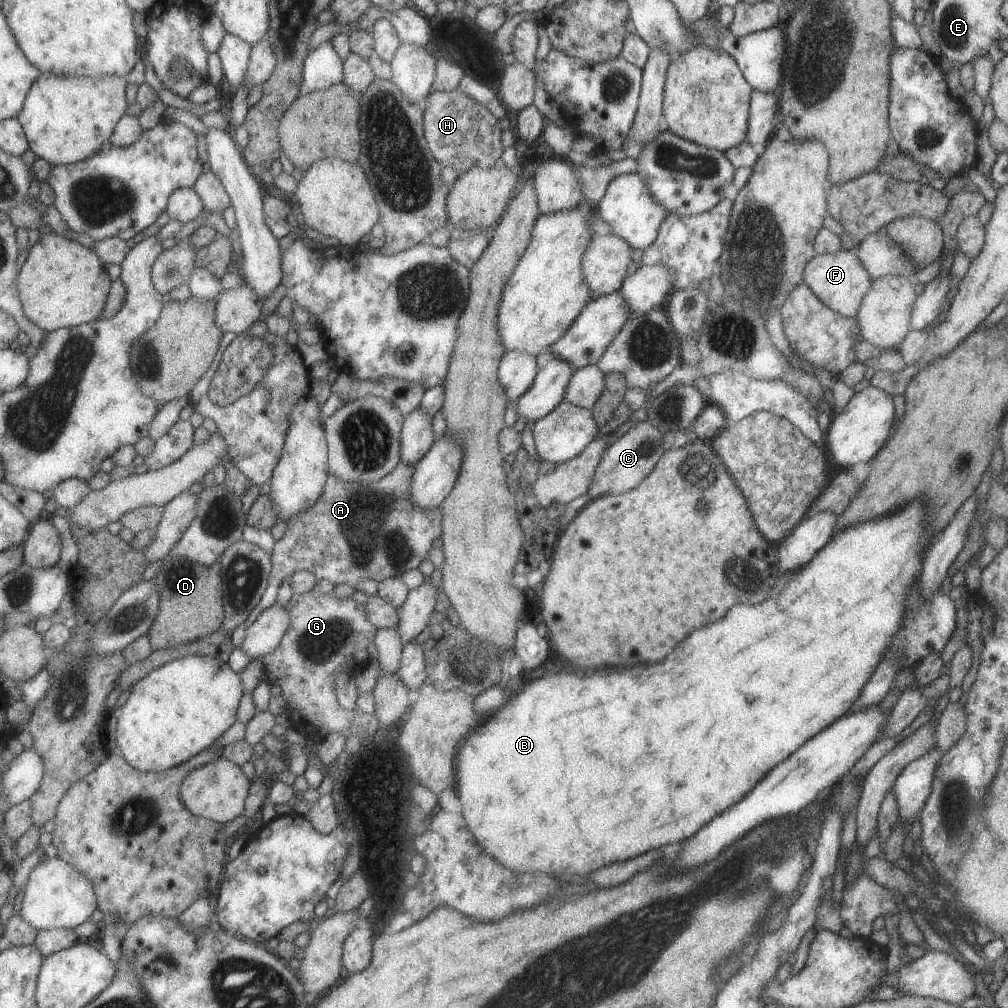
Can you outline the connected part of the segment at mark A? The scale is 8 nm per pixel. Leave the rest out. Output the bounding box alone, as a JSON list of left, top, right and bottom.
[244,461,442,628]

